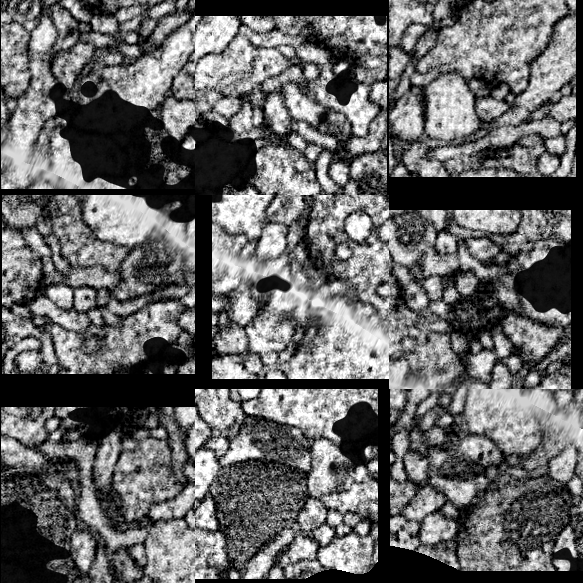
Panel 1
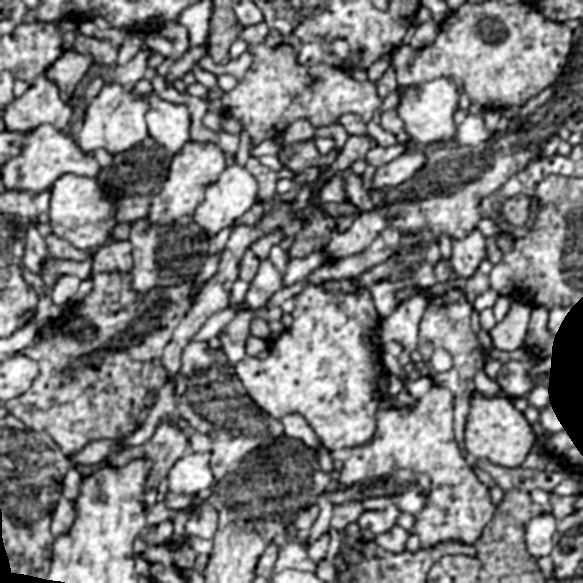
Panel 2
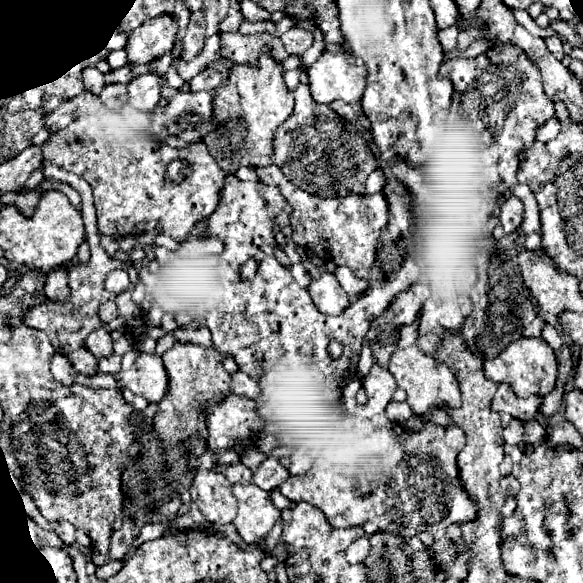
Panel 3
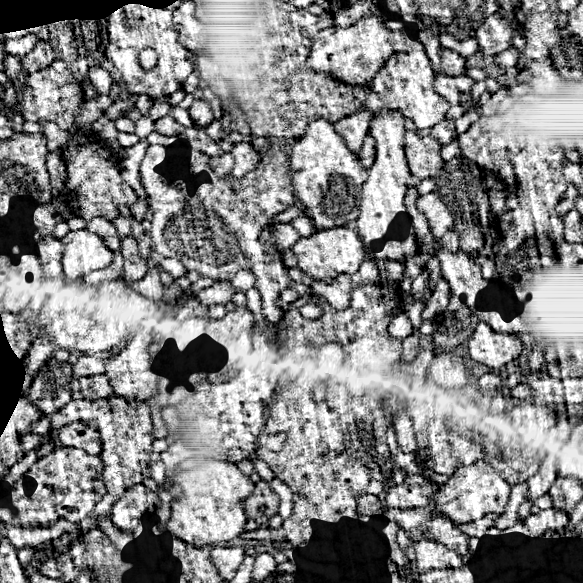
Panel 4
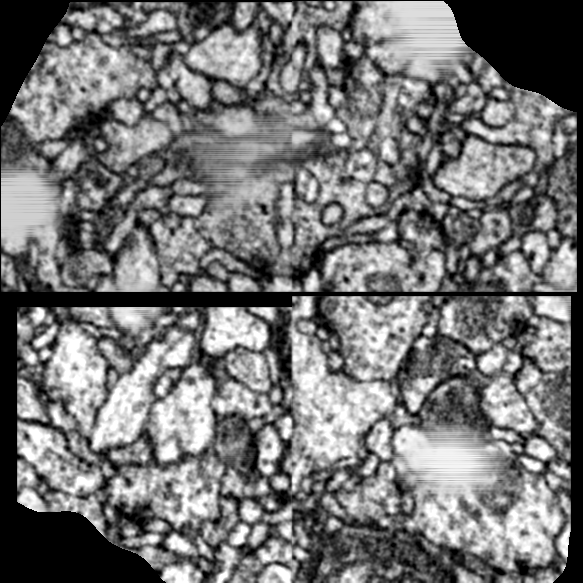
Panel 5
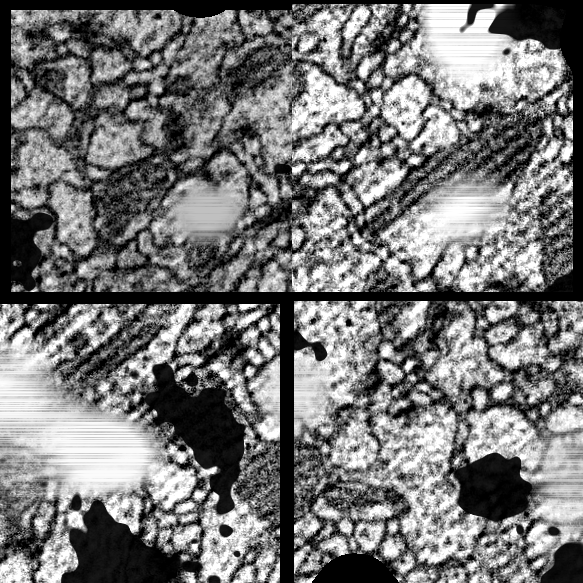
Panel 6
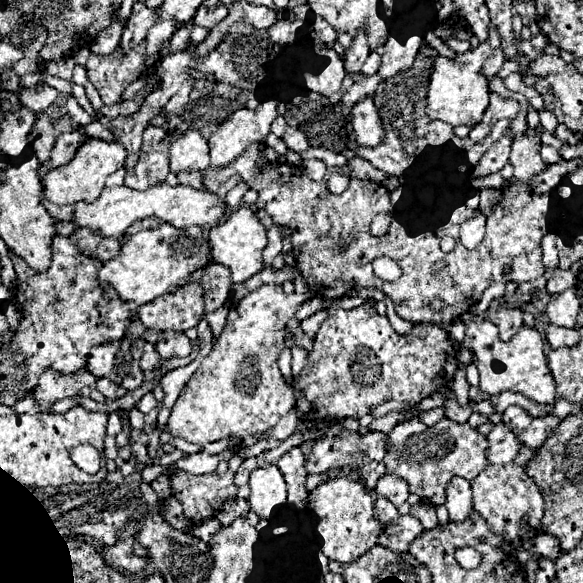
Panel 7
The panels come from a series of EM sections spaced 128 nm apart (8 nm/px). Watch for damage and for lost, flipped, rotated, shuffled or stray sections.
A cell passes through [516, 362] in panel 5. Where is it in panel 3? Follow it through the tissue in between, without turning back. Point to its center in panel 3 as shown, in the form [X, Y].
[192, 42]

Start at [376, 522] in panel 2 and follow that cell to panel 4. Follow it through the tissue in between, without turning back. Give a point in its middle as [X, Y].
[125, 515]

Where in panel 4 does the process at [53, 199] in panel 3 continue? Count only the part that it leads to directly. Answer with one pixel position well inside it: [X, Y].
[209, 512]

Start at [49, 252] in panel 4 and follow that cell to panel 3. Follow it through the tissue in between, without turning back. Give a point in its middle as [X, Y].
[296, 41]

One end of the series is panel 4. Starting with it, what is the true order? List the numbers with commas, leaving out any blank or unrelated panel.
4, 7, 5, 1, 2, 6, 3

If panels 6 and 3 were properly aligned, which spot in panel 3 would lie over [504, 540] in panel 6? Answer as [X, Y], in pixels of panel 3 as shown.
[9, 143]

